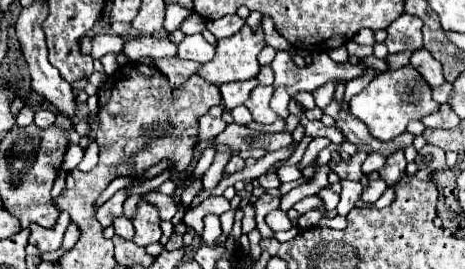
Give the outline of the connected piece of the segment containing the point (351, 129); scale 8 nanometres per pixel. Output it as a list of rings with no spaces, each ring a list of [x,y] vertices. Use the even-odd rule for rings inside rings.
[[[331,100],[331,102],[323,108],[323,112],[329,114],[331,118],[335,118],[335,124],[337,124],[337,128],[345,134],[345,138],[347,138],[351,144],[355,144],[357,150],[363,150],[363,152],[391,154],[391,152],[395,152],[395,150],[403,150],[405,146],[409,146],[415,138],[415,136],[409,132],[404,132],[399,138],[395,138],[395,140],[391,140],[391,142],[381,142],[381,140],[377,140],[377,138],[373,138],[373,136],[369,134],[367,126],[365,126],[359,118],[355,118],[353,114],[341,110],[341,106],[339,106],[335,100]]]

